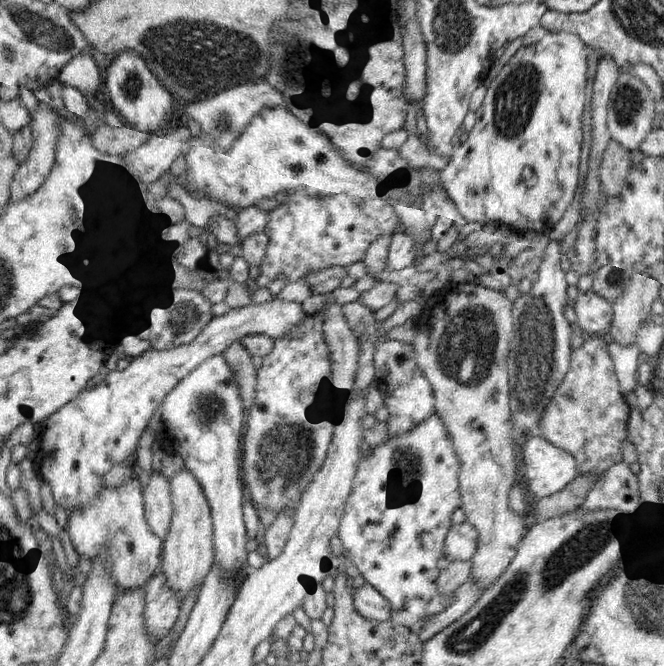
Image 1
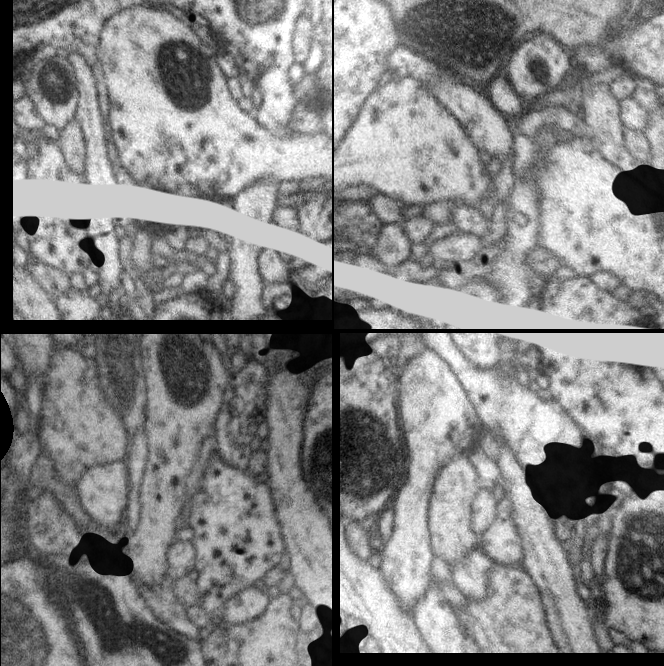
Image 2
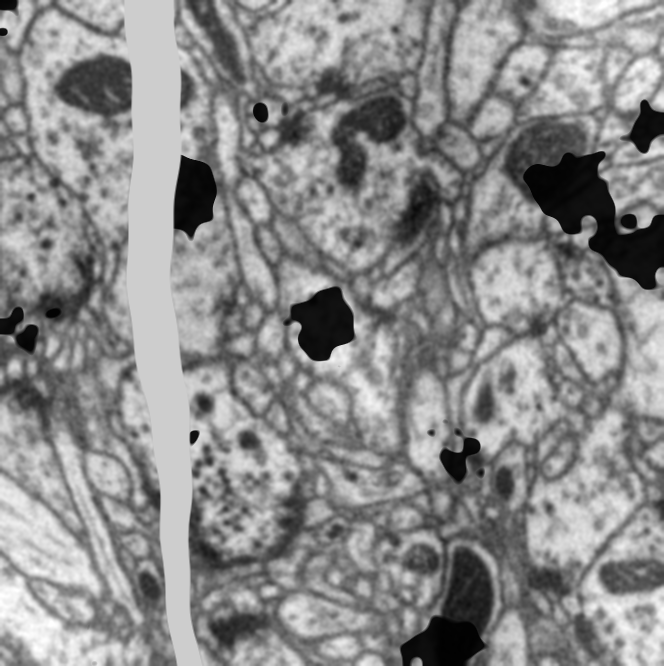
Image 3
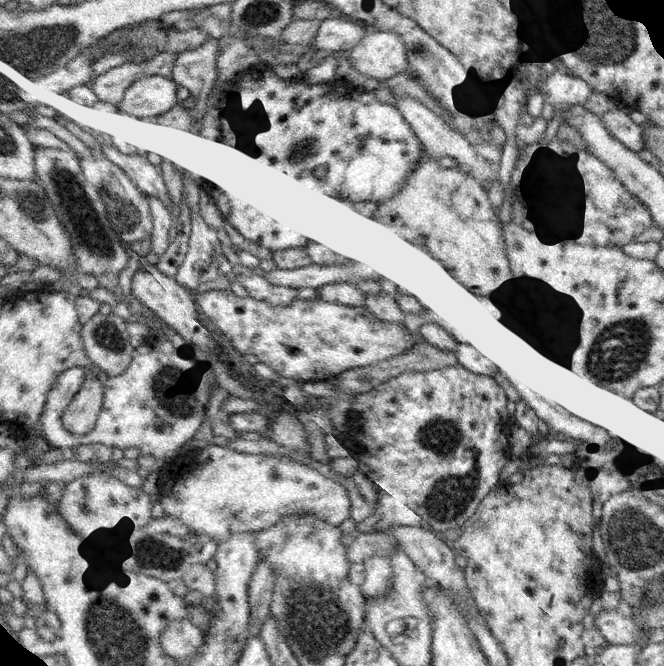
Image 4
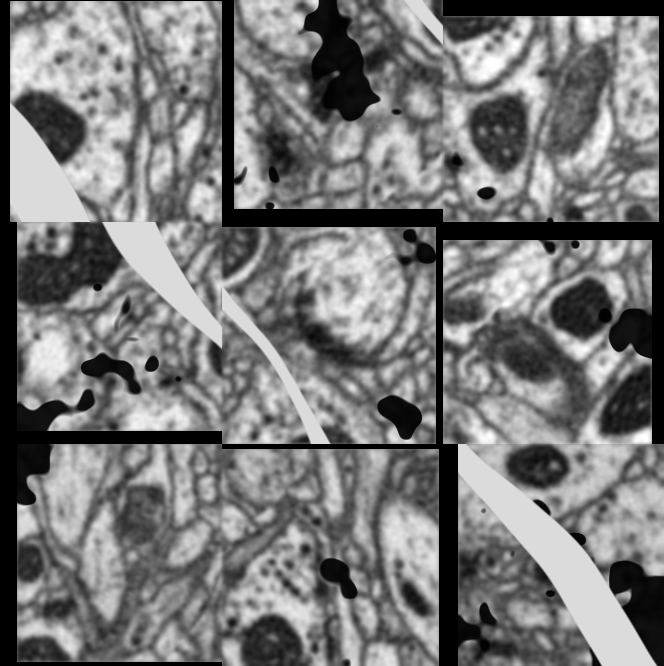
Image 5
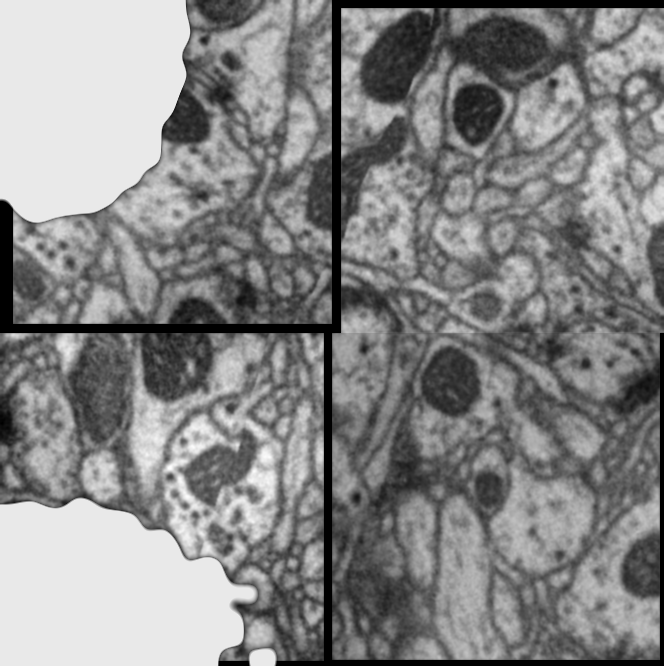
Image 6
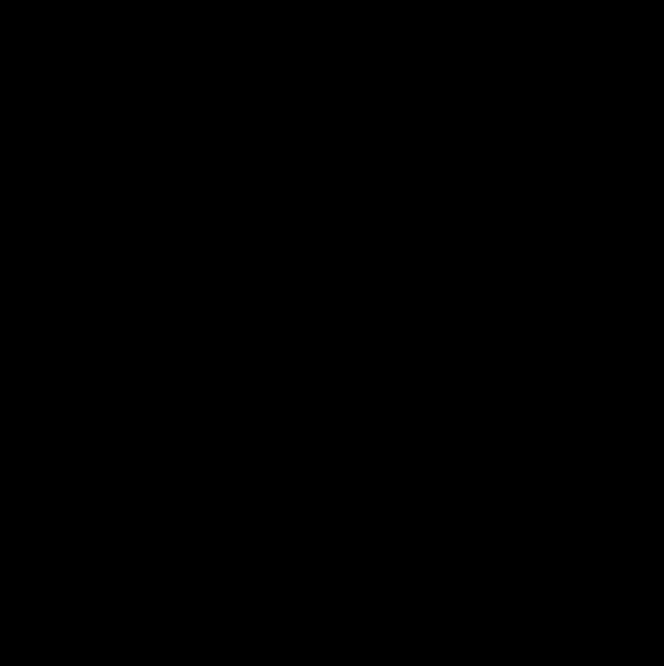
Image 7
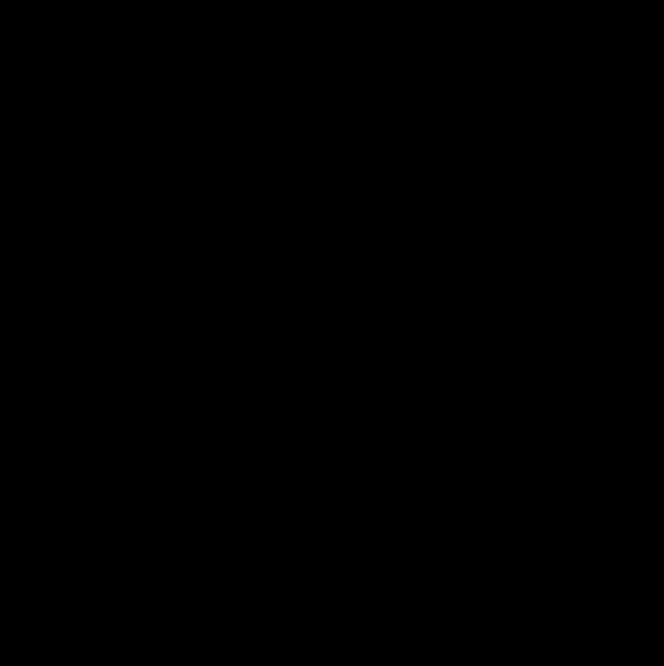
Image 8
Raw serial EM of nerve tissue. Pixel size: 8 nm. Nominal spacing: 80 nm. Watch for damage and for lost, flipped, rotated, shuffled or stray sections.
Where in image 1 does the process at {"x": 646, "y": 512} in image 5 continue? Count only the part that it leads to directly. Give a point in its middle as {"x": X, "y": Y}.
{"x": 117, "y": 524}

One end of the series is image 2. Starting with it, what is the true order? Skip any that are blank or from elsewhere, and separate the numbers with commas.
2, 1, 6, 5, 4, 3

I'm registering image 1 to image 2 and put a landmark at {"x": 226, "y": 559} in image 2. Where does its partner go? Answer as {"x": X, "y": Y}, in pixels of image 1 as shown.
{"x": 404, "y": 552}

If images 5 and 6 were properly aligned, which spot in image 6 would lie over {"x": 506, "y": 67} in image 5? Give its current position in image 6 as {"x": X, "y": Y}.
{"x": 174, "y": 425}

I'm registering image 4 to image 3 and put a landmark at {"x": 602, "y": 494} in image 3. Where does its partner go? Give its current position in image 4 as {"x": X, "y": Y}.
{"x": 10, "y": 399}

